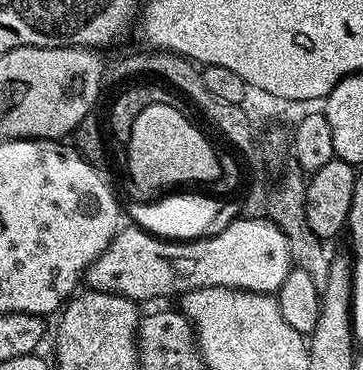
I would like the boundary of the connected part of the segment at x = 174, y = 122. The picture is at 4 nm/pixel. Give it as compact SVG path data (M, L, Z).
M155 104L146 106L146 110L138 114L138 122L134 122L134 130L126 145L128 176L138 186L147 190L168 190L172 188L171 184L192 184L195 180L207 182L219 174L218 152L180 111L179 107Z

